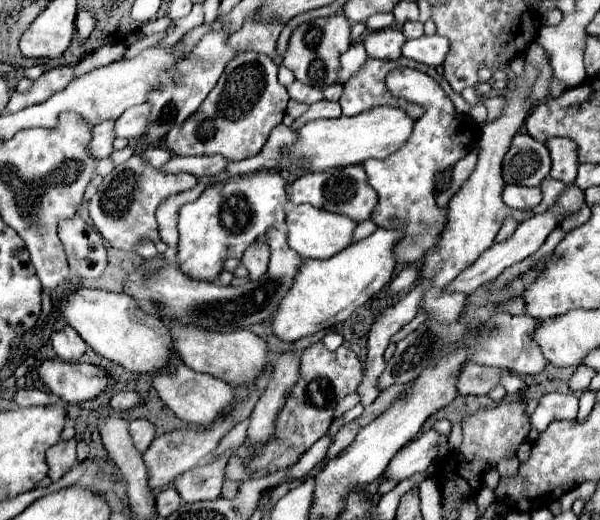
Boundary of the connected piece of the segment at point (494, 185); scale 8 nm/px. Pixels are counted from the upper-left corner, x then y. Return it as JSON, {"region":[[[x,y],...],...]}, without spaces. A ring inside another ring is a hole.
{"region":[[[526,63],[526,75],[518,77],[516,79],[516,89],[510,89],[506,93],[508,105],[506,105],[502,117],[492,121],[492,123],[482,125],[482,135],[480,135],[480,141],[478,141],[480,155],[478,155],[476,169],[470,175],[470,179],[464,183],[464,187],[450,199],[450,203],[448,203],[448,225],[446,225],[446,229],[444,229],[440,241],[438,241],[438,249],[428,253],[428,257],[424,261],[422,275],[420,275],[420,279],[424,279],[424,277],[432,279],[432,287],[424,293],[424,299],[422,299],[422,305],[424,305],[422,309],[426,313],[430,313],[428,321],[440,321],[440,323],[448,321],[448,323],[452,323],[452,321],[460,319],[466,297],[464,295],[440,295],[440,287],[444,287],[444,283],[450,283],[464,267],[468,267],[468,263],[472,263],[472,259],[476,259],[476,255],[480,255],[482,251],[492,247],[494,237],[500,231],[506,217],[515,215],[518,223],[521,223],[534,216],[533,213],[526,215],[522,210],[506,207],[500,199],[500,191],[504,189],[502,157],[504,157],[504,151],[508,151],[512,137],[520,131],[520,127],[522,127],[522,123],[528,115],[528,109],[524,107],[524,101],[528,97],[524,97],[524,93],[530,91],[530,87],[536,81],[536,75],[538,75],[536,67]]]}

